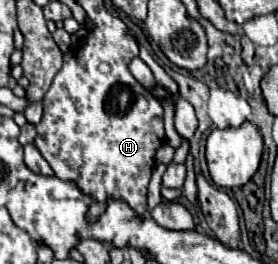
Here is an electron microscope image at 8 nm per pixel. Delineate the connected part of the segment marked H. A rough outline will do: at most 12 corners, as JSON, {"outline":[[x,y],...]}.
{"outline":[[116,16],[64,54],[34,144],[56,178],[138,216],[162,104]]}

